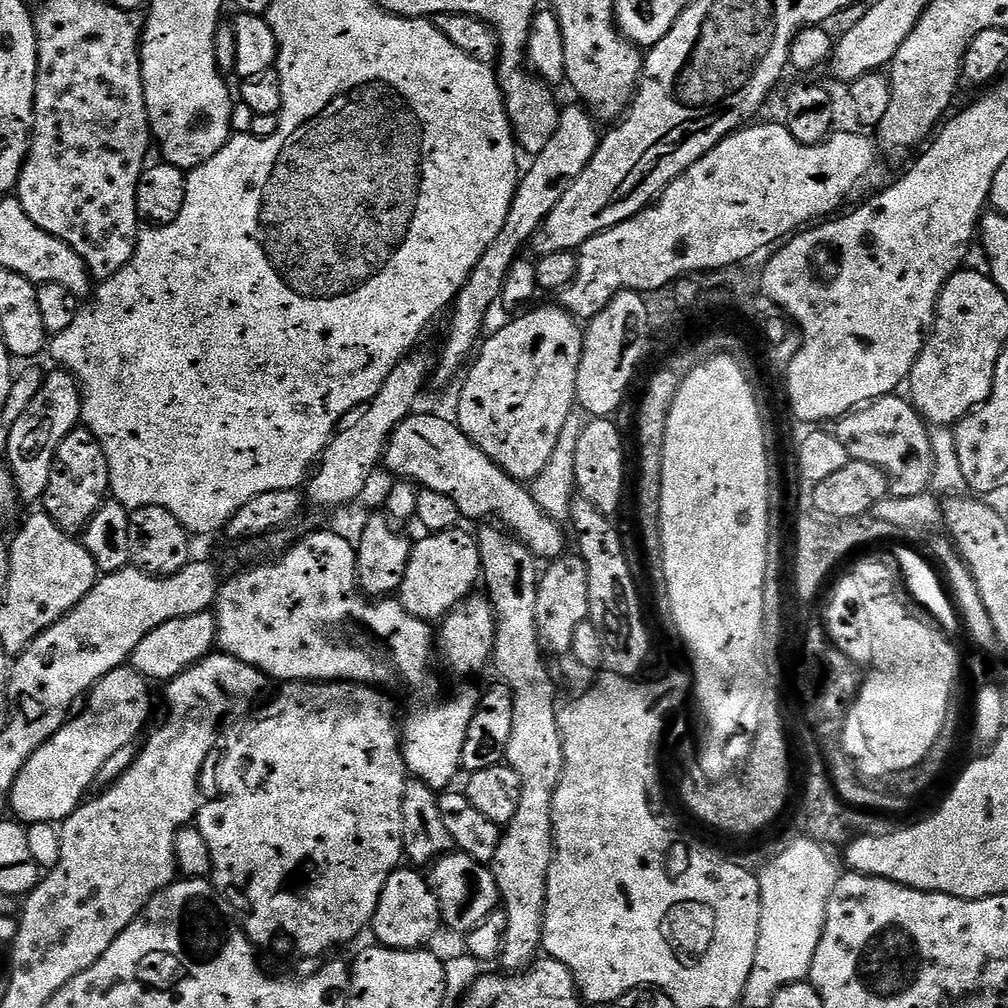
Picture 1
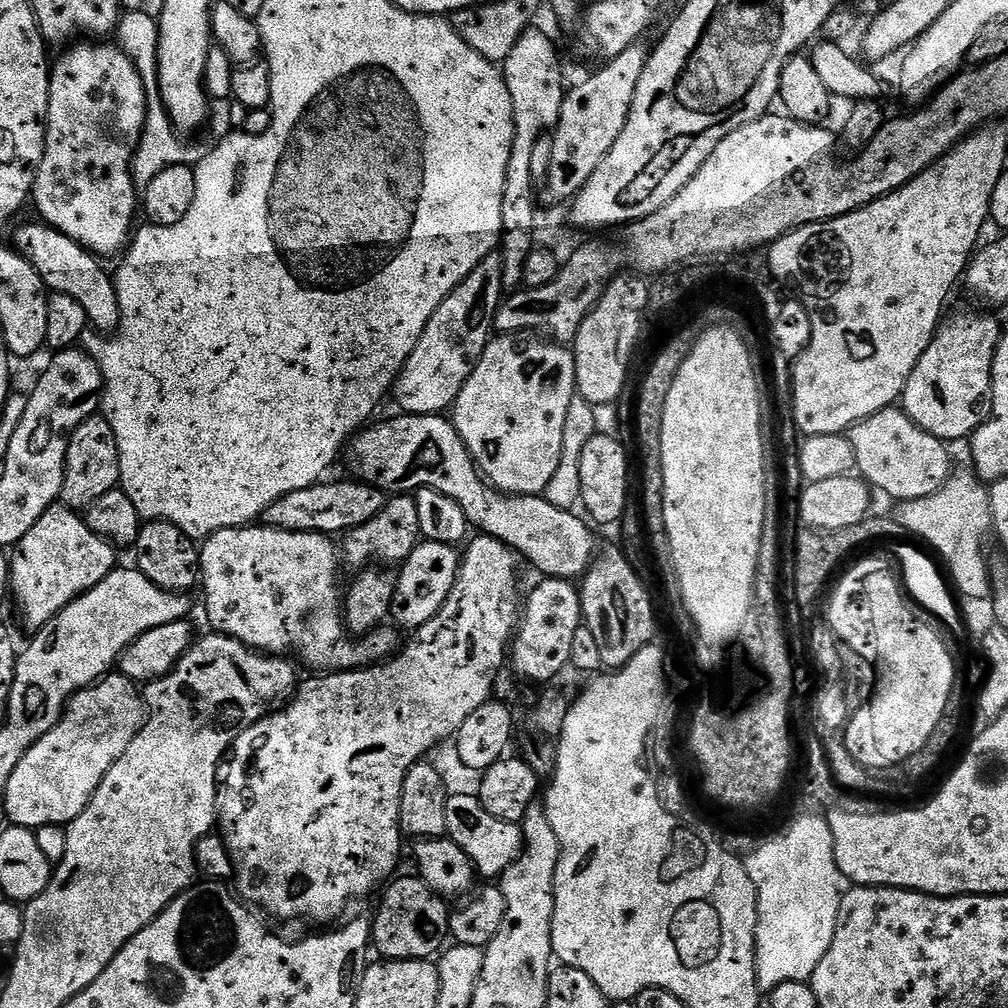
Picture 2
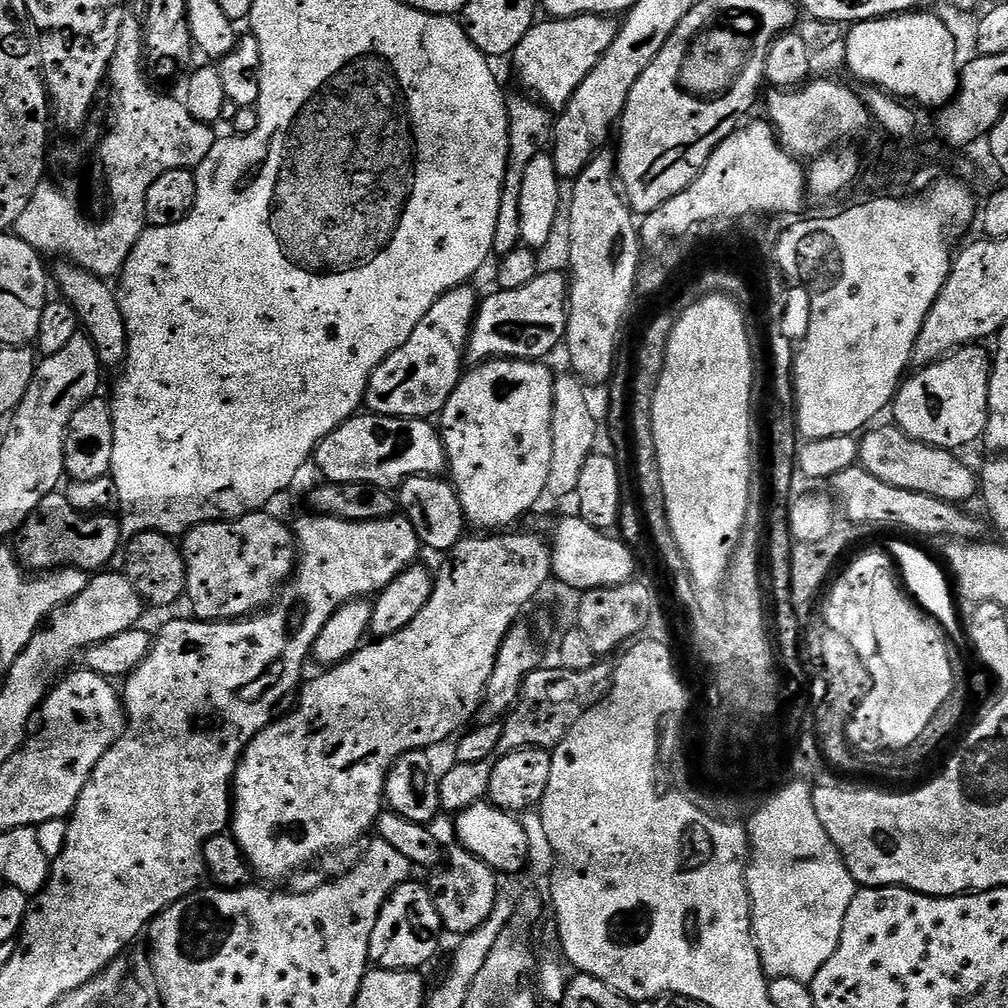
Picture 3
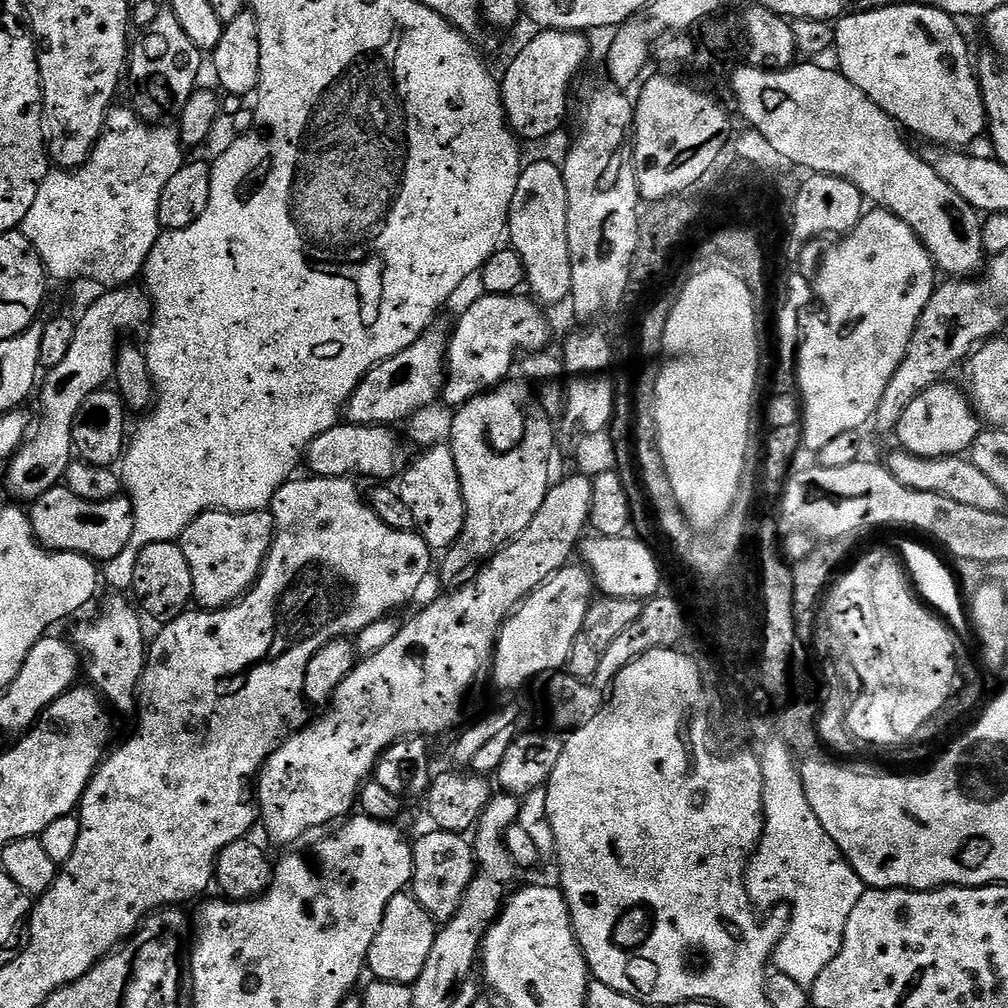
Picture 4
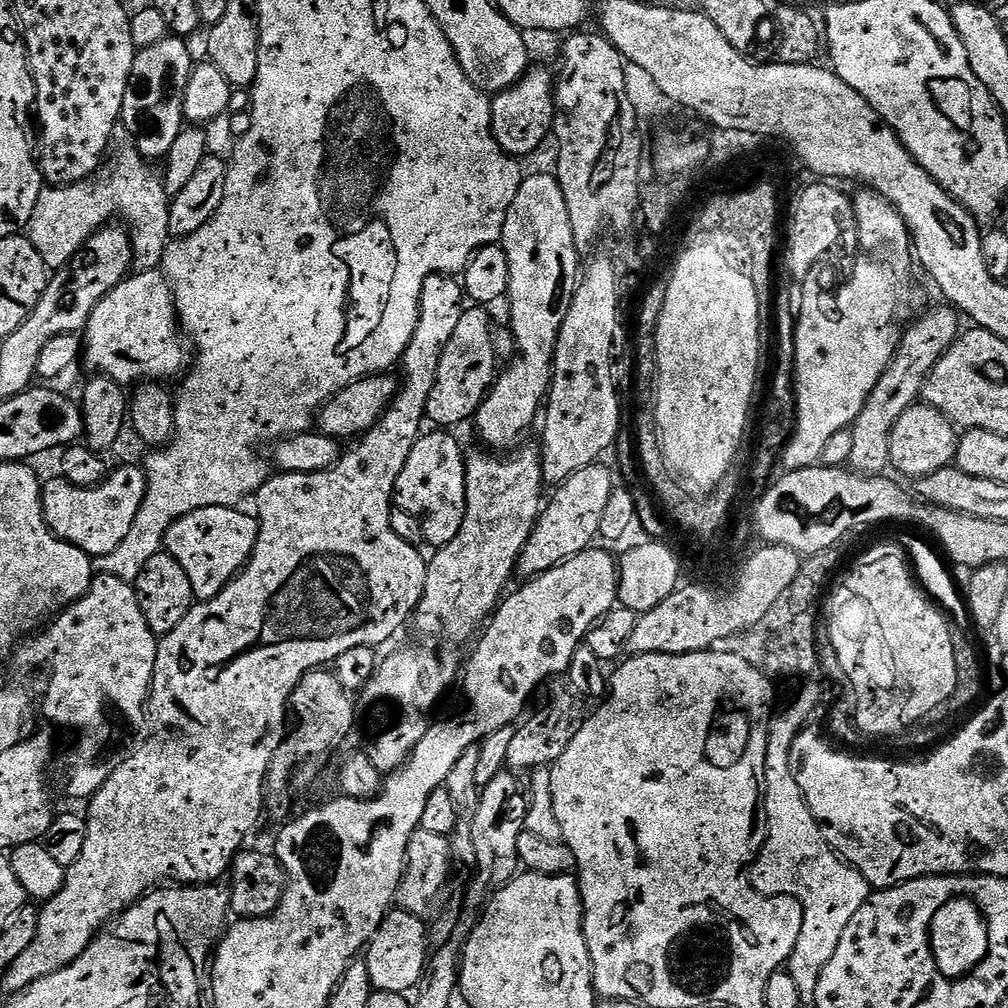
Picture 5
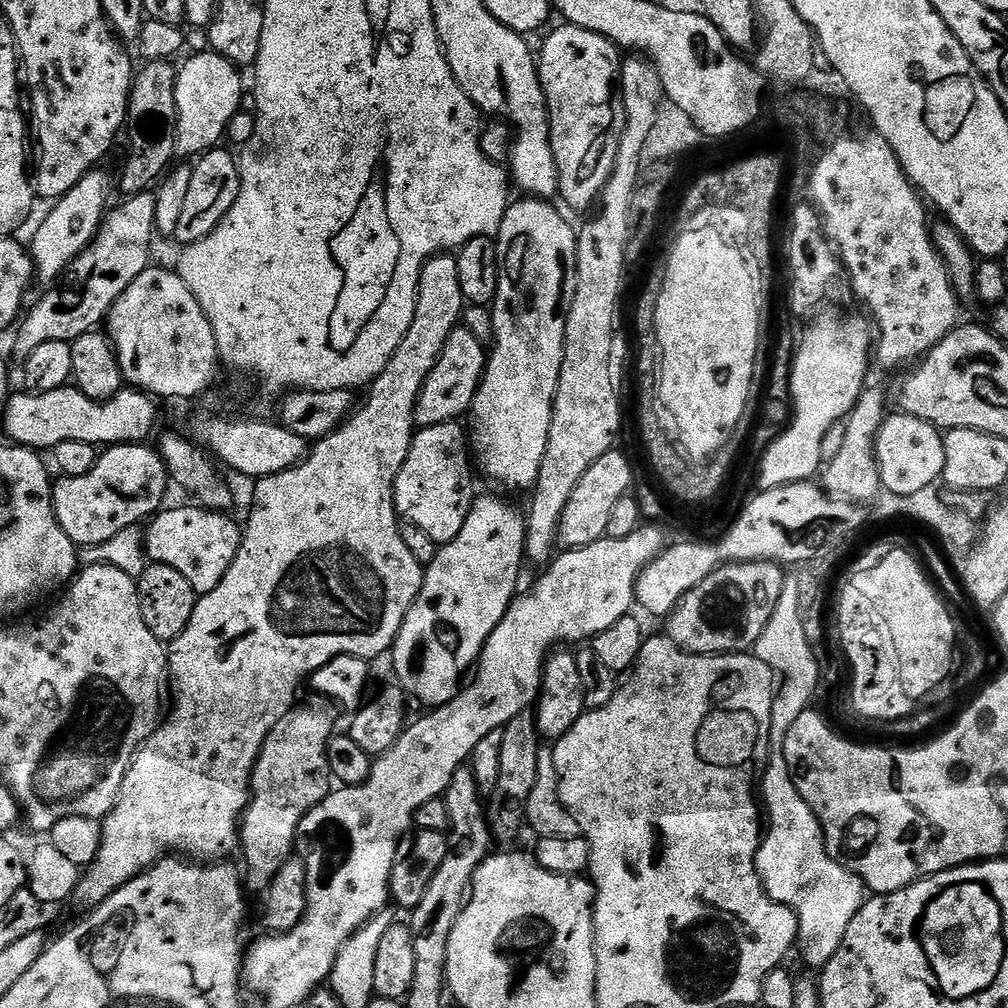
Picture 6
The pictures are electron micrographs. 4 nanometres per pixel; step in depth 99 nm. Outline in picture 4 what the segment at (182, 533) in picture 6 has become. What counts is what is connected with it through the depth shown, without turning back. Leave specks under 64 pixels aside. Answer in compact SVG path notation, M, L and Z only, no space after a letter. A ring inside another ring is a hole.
M204 512L180 535L181 550L190 562L192 595L204 610L226 608L240 599L260 577L268 549L272 547L274 525L272 513L258 512Z

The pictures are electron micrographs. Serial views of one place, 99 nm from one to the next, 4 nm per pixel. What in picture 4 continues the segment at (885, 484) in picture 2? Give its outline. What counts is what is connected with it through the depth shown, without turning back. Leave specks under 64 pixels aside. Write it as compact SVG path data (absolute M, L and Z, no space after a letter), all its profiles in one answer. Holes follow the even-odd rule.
M903 450L895 451L886 459L886 467L890 475L902 482L902 486L919 492L942 494L942 498L954 498L954 502L962 502L962 506L974 506L974 510L998 512L1005 507L1006 498L998 486L994 486L994 482L990 482L990 478L986 478L986 474L982 474L982 470L978 470L971 459L963 455L926 458Z

